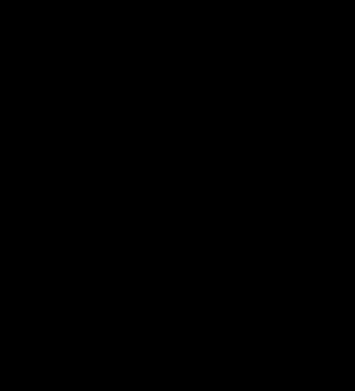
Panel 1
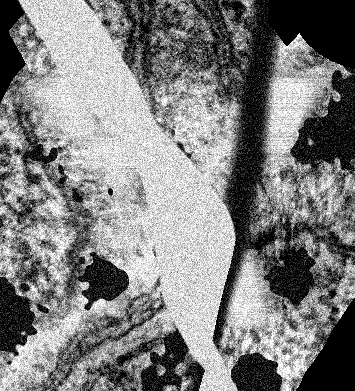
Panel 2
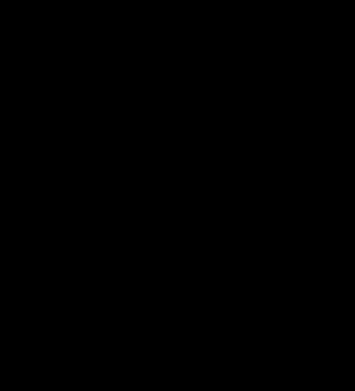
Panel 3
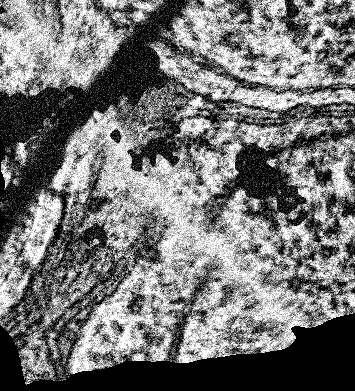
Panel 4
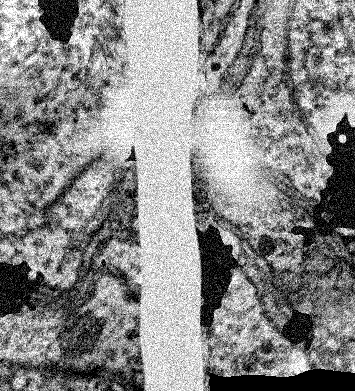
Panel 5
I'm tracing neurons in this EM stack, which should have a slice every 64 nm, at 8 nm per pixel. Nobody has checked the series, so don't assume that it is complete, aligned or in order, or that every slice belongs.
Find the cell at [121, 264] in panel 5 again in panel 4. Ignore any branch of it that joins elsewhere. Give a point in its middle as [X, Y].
[74, 176]

